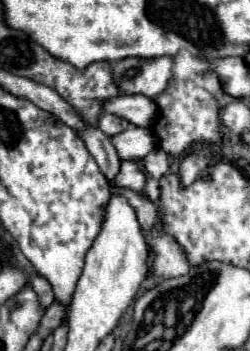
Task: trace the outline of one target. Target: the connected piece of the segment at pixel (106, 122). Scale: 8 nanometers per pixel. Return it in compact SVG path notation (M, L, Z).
M103 113L101 119L99 119L99 129L101 129L105 135L113 137L113 135L117 135L117 133L121 133L121 131L127 129L127 121L121 119L121 117L117 117L117 115Z

